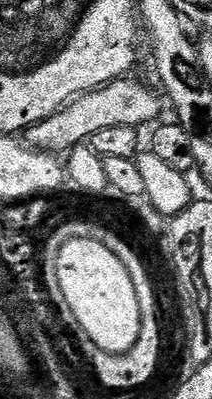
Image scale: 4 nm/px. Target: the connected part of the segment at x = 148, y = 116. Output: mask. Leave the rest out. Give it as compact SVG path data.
M134 77L113 79L111 83L106 83L103 87L79 95L78 98L61 107L52 117L26 128L24 142L35 151L44 151L48 155L58 157L61 156L61 151L69 153L74 148L83 146L92 136L100 133L100 129L113 129L116 125L145 128L145 123L153 124L163 118L161 115L164 99L157 90L155 91L142 83L137 83Z

